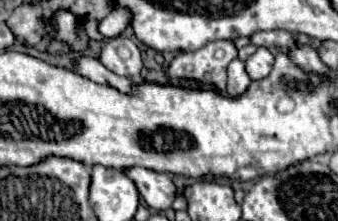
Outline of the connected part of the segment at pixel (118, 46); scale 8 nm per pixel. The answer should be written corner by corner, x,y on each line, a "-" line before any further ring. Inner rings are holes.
113,37
113,39
105,41
101,47
101,53
99,53
99,61
109,71
113,71
121,77
129,77
129,79
139,77
139,71
143,67
135,41
127,39
127,37

